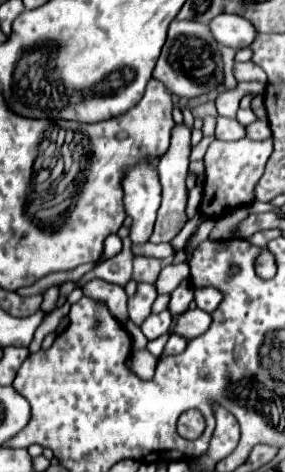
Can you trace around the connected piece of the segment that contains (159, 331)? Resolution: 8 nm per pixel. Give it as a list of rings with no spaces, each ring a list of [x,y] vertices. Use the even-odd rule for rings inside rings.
[[[169,309],[161,311],[159,315],[149,315],[143,325],[141,325],[141,331],[143,335],[151,341],[151,339],[157,339],[161,335],[165,335],[169,331],[169,325],[172,323],[172,315],[169,313]]]

